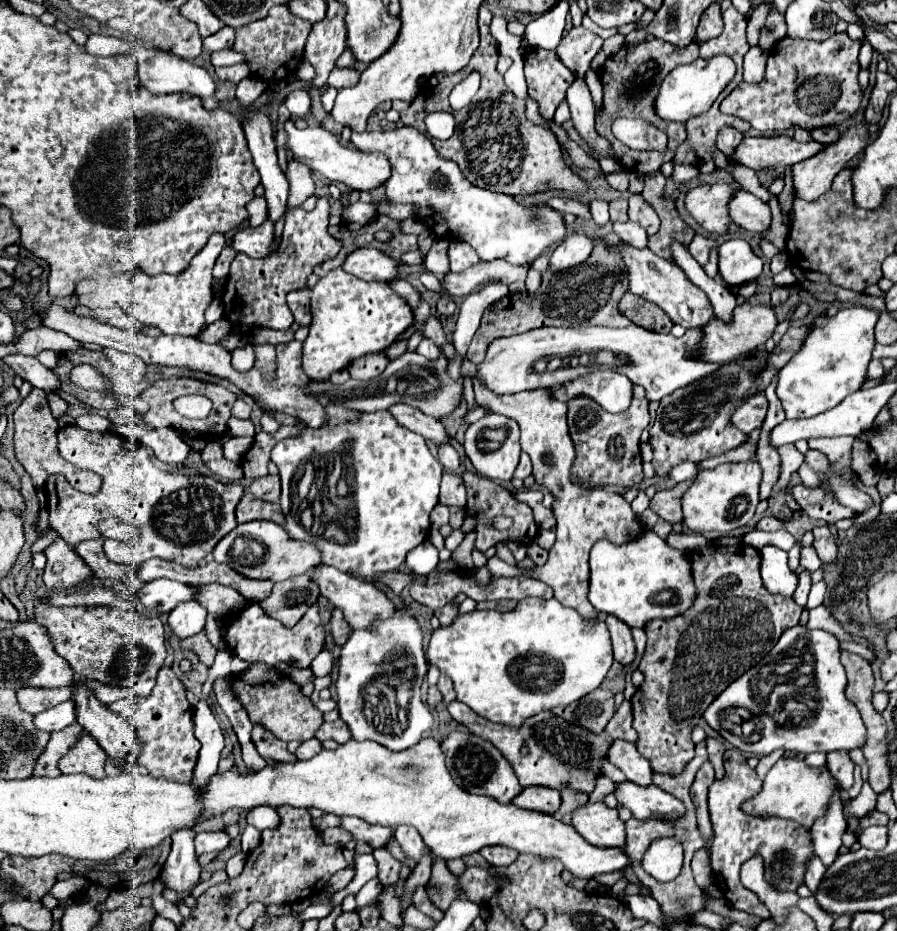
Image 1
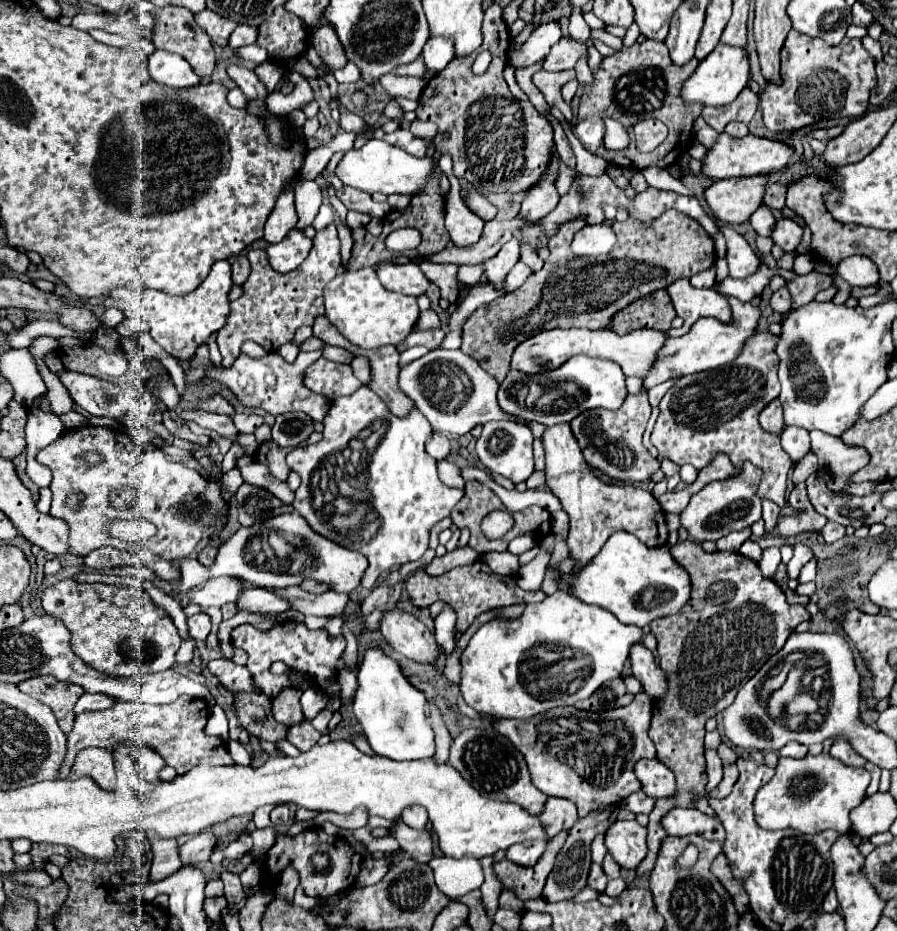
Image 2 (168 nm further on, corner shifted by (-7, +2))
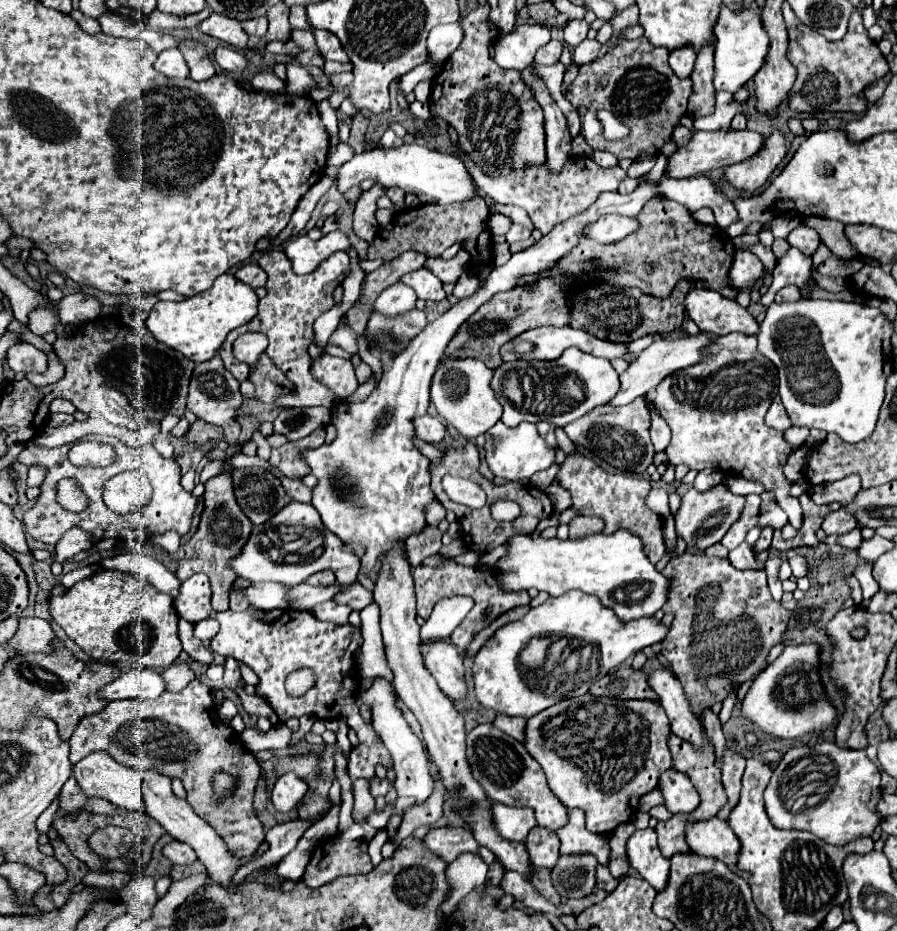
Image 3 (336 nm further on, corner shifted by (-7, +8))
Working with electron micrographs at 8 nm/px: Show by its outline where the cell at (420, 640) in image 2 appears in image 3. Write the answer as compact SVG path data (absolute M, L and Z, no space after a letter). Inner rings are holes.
M435 640L423 646L423 664L437 680L439 688L451 698L465 698L465 668L463 652L455 644L445 640Z

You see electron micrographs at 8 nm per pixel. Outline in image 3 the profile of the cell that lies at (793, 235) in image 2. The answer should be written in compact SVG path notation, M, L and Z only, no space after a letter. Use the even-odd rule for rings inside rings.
M799 224L795 230L791 230L789 232L789 236L787 236L787 242L793 246L793 248L799 248L803 254L813 254L815 250L817 250L817 246L819 246L819 234L813 230L813 228L809 228L809 226L805 226L805 224Z

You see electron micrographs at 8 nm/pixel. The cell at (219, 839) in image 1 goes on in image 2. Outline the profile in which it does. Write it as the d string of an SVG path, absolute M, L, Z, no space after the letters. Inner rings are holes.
M207 830L201 832L197 836L193 836L191 840L187 840L181 848L179 848L179 858L181 862L187 864L199 864L199 862L207 862L213 854L213 846L215 846L215 836Z

